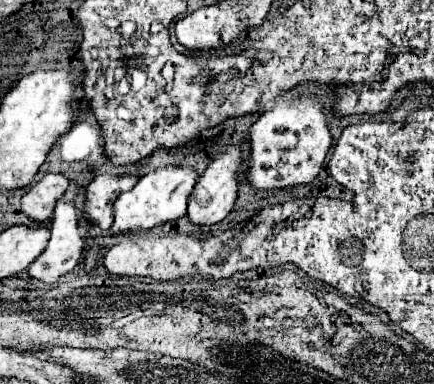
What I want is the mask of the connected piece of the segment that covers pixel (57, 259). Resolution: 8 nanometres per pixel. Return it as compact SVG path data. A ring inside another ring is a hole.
M59 200L59 204L55 206L55 212L53 212L49 244L43 250L43 254L27 268L27 272L29 272L29 276L33 276L33 278L37 278L41 282L53 284L53 282L57 282L59 276L71 272L77 266L81 254L83 254L83 236L79 232L79 216L77 216L75 202L63 202L63 200Z

